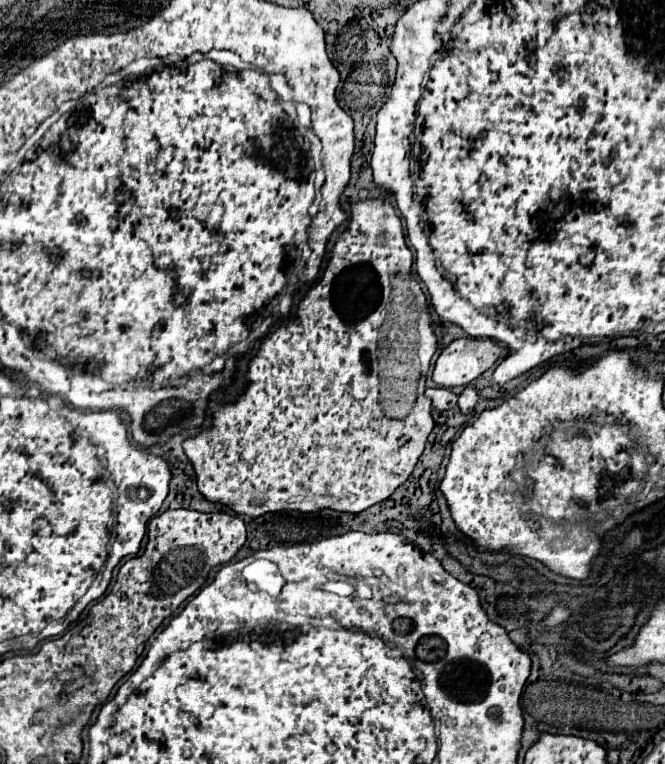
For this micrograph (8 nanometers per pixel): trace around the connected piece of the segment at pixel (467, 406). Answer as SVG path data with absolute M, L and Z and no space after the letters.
M466 386L464 392L458 396L458 408L462 410L462 414L470 414L474 410L474 406L476 406L476 400L478 400L476 390Z

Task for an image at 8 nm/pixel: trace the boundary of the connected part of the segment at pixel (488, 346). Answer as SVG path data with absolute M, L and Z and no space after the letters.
M462 338L446 346L434 366L432 380L438 386L466 386L488 370L500 356L500 346L492 340Z

